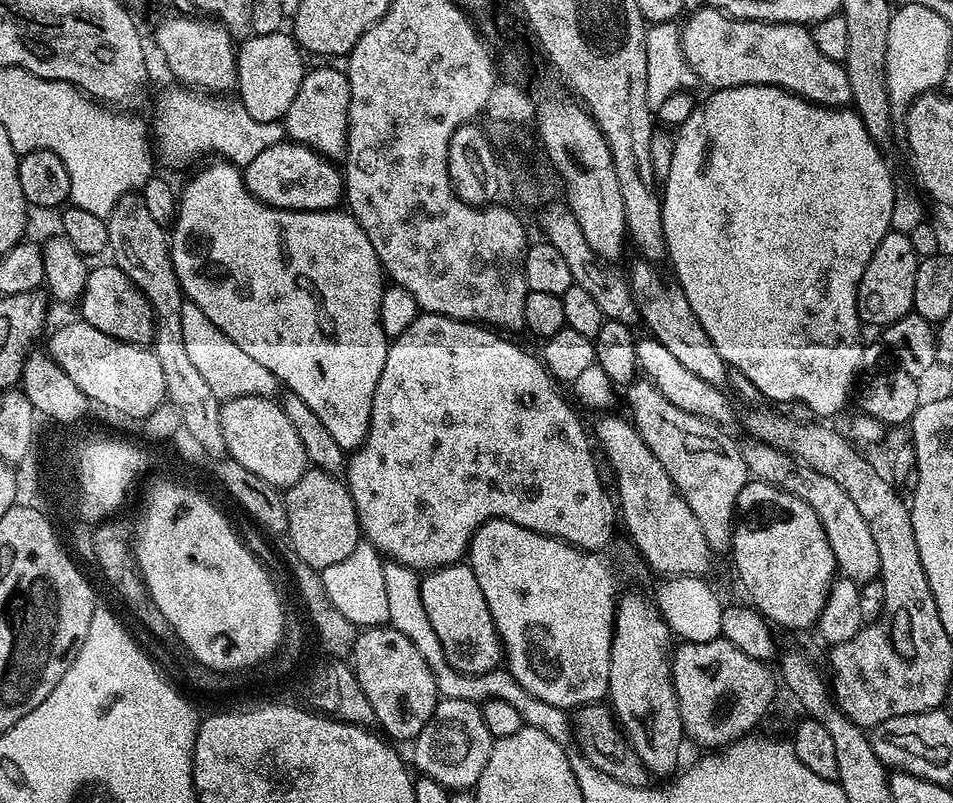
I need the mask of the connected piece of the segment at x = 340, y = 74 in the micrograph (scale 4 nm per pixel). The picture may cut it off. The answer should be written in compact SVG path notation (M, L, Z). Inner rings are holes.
M321 66L305 71L302 86L290 110L283 118L283 126L289 141L304 144L327 156L333 162L343 161L348 151L348 103L350 102L350 82L347 71Z

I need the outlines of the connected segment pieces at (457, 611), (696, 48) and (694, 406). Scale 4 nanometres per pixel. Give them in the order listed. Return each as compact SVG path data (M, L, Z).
M464 562L433 568L420 584L422 605L434 634L438 634L438 642L442 642L450 666L468 676L497 671L502 664L500 635L494 626L490 606L486 606L482 586L478 586L478 578L474 578L474 570Z
M701 6L688 16L688 21L680 24L680 45L682 54L690 66L693 77L700 80L708 90L737 88L751 84L765 84L775 88L785 88L812 104L823 104L826 108L843 108L852 104L850 78L839 60L826 58L818 46L814 46L811 31L802 24L767 24L765 20L736 20L717 8Z
M644 336L641 337L636 344L635 356L639 371L652 383L674 406L684 410L684 412L694 413L701 418L705 418L714 424L717 424L721 429L732 432L739 425L739 417L737 416L729 402L731 399L723 389L718 389L714 385L702 381L702 378L693 374L678 362L674 354L666 349L656 339Z

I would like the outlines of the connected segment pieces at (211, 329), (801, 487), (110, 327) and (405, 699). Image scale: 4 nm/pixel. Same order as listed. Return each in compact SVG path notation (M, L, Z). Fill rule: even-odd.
M187 300L182 306L182 338L185 339L189 359L197 367L202 378L209 383L210 390L222 402L234 397L267 396L273 397L280 383L274 374L261 366L250 354L243 353L230 338L218 330L213 322L194 303Z
M749 436L744 440L739 447L751 479L760 480L786 494L794 494L794 498L802 498L802 502L806 502L806 506L814 510L814 514L822 522L822 530L826 532L826 542L830 542L830 550L834 550L839 575L858 585L877 579L880 575L878 549L858 506L854 506L851 501L850 494L846 494L846 490L842 490L842 486L838 486L834 478L818 474L818 470L806 466L788 452L770 447L769 444Z
M115 263L100 264L89 271L86 278L86 290L80 296L78 309L80 308L79 319L83 323L94 326L102 330L102 334L110 334L127 344L151 345L152 329L154 327L154 317L150 302L122 274L122 270L117 268Z
M391 626L366 628L359 633L357 640L354 642L350 663L358 678L358 686L362 686L366 698L370 698L370 706L374 706L376 724L379 727L384 727L389 732L387 735L393 741L415 741L416 736L422 734L426 722L430 722L438 703L436 679L430 670L430 666L426 666L426 659L422 658L418 646L410 638L400 633L398 629Z

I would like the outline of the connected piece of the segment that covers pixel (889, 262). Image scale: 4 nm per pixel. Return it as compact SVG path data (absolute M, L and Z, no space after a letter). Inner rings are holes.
M889 230L878 242L878 250L866 262L862 282L858 282L858 310L865 325L887 326L913 311L914 274L918 270L921 257L916 255L908 233Z

